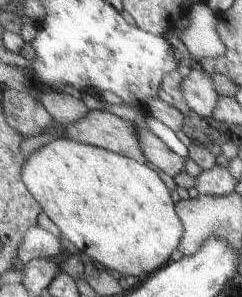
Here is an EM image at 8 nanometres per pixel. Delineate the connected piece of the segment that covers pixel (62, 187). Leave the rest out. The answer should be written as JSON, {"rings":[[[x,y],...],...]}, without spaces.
{"rings":[[[57,138],[27,158],[23,178],[33,196],[45,208],[49,220],[61,230],[79,254],[87,254],[95,264],[117,270],[125,276],[153,276],[171,262],[171,254],[179,250],[185,238],[185,222],[177,212],[177,202],[161,176],[143,162],[117,154],[113,150],[85,144],[71,138]]]}

